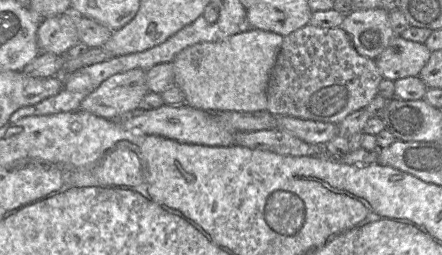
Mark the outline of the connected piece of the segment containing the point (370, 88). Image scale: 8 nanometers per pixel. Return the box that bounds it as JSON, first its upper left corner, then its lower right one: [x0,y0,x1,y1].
[267,24,383,123]

